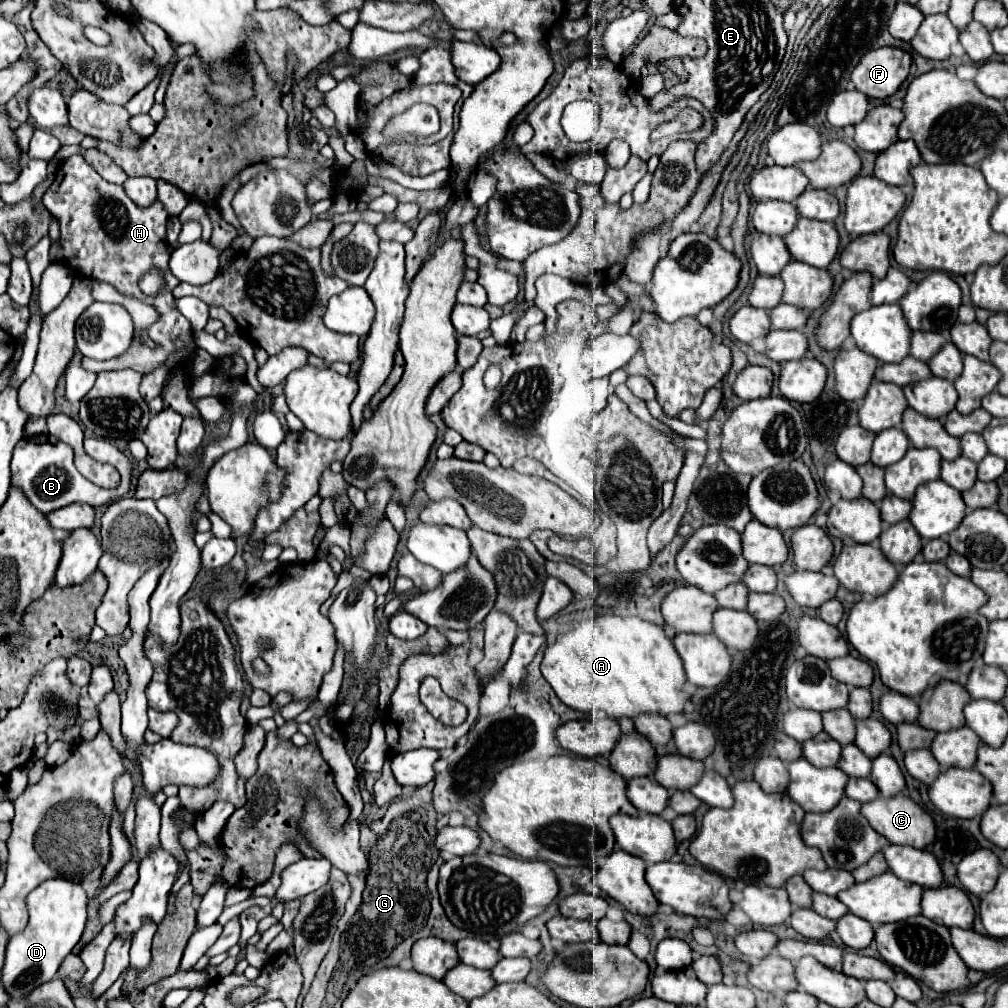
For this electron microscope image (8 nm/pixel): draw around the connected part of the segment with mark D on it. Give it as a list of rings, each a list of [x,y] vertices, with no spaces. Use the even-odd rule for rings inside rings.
[[[46,880],[28,894],[30,922],[22,932],[8,940],[6,962],[2,968],[2,984],[10,998],[24,1000],[40,984],[58,978],[60,964],[80,942],[84,932],[86,904],[88,896],[84,888],[68,880]]]

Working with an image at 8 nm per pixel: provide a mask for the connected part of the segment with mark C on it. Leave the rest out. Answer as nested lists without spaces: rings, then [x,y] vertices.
[[[896,794],[890,798],[878,796],[876,800],[870,800],[866,804],[862,804],[862,816],[872,824],[872,828],[876,832],[880,832],[882,836],[888,838],[888,842],[892,844],[900,844],[900,846],[912,846],[912,848],[926,848],[934,836],[936,836],[936,826],[934,820],[908,796],[904,794]]]

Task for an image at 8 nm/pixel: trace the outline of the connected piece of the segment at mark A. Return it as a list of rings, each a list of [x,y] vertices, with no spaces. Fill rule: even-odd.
[[[604,614],[596,618],[582,618],[572,626],[570,632],[560,634],[554,644],[548,644],[540,670],[556,696],[570,708],[582,712],[604,710],[610,718],[634,718],[640,712],[656,712],[668,716],[670,712],[682,712],[688,694],[684,694],[682,684],[686,682],[682,660],[674,650],[672,640],[666,638],[662,626],[636,616],[616,616]]]

